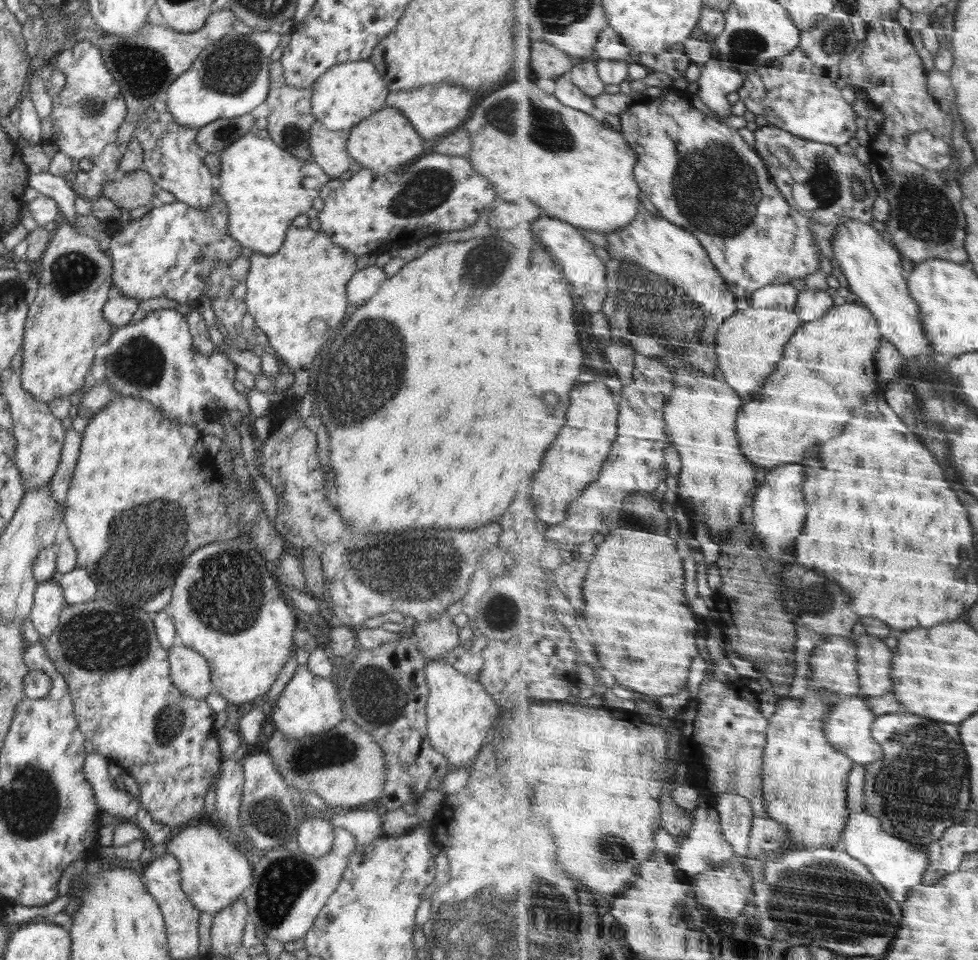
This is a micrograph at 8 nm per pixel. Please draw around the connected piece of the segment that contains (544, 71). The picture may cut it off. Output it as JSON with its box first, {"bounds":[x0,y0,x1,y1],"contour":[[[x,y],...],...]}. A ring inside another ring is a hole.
{"bounds":[533,40,574,86],"contour":[[[538,40],[533,43],[533,74],[537,80],[548,83],[550,86],[560,77],[574,69],[574,62],[570,53],[550,44],[547,40]]]}

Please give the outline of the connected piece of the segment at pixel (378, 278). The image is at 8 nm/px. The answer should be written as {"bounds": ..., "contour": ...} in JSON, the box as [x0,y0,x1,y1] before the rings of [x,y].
{"bounds":[346,265,388,309],"contour":[[[377,265],[357,270],[346,285],[348,302],[351,309],[363,305],[388,280],[386,272]]]}

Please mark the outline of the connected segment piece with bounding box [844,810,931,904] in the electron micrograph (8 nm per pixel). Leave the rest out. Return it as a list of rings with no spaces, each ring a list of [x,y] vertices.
[[[865,810],[860,814],[852,813],[852,822],[846,830],[846,844],[848,851],[854,858],[867,863],[875,877],[885,886],[887,891],[901,903],[905,903],[911,896],[912,890],[922,885],[924,872],[931,868],[930,846],[916,846],[896,835],[885,831],[880,824],[880,818]]]

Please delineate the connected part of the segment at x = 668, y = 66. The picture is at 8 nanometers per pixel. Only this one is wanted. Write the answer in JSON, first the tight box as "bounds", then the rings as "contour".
{"bounds":[636,42,692,80],"contour":[[[679,42],[664,54],[637,52],[636,59],[654,72],[666,72],[675,80],[685,79],[686,70],[692,64],[692,57],[687,53],[687,46],[683,42]]]}

